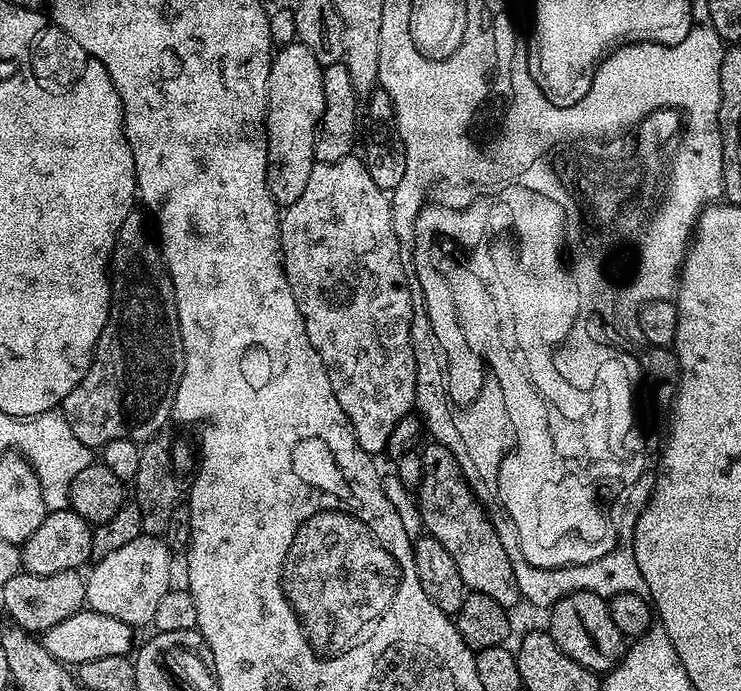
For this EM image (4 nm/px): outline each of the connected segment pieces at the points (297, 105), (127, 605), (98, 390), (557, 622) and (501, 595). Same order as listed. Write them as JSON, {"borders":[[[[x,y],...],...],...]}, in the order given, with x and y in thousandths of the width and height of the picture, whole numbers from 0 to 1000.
{"borders":[[[[395,61],[371,71],[364,96],[362,165],[356,171],[356,187],[362,190],[362,274],[379,302],[391,300],[402,292],[402,287],[408,287],[408,275],[413,275],[418,246],[426,236],[424,211],[437,158],[436,106],[429,84],[424,84],[410,64]]],[[[193,773],[181,779],[181,784],[170,784],[165,796],[154,796],[154,802],[134,806],[123,818],[124,829],[116,834],[113,867],[117,878],[126,886],[159,894],[159,900],[179,906],[204,904],[219,860],[224,860],[235,845],[232,809],[235,800],[217,777]]],[[[178,305],[170,315],[170,321],[165,321],[162,329],[162,340],[159,343],[159,365],[162,359],[162,382],[170,392],[178,394],[178,405],[173,405],[167,411],[167,399],[162,394],[152,392],[151,401],[151,447],[146,450],[146,465],[140,473],[140,480],[135,485],[135,493],[130,498],[130,514],[124,518],[124,528],[119,531],[119,540],[111,547],[111,553],[105,553],[105,559],[100,559],[100,564],[94,564],[94,570],[86,579],[84,595],[89,611],[94,611],[94,622],[100,622],[105,640],[111,640],[119,648],[126,651],[139,650],[143,640],[154,640],[154,634],[175,634],[185,640],[205,635],[215,625],[223,624],[224,615],[232,608],[232,589],[235,588],[235,576],[240,570],[240,553],[246,553],[246,535],[248,534],[248,502],[246,501],[246,483],[243,482],[243,467],[240,466],[240,449],[235,437],[235,414],[232,404],[227,401],[227,389],[221,384],[217,366],[213,363],[213,353],[209,346],[200,347],[200,342],[194,337],[196,314],[188,313],[188,305]]],[[[804,854],[771,857],[745,876],[738,887],[737,913],[765,949],[775,952],[775,958],[791,964],[798,973],[816,975],[841,952],[845,923],[839,912],[829,906],[829,894],[823,894],[821,868],[810,863],[814,861]]],[[[578,640],[570,648],[570,698],[564,708],[564,745],[571,768],[576,774],[591,779],[596,790],[602,790],[607,808],[618,818],[618,831],[623,831],[623,842],[632,857],[656,860],[656,865],[667,865],[672,877],[691,883],[704,864],[699,854],[699,842],[694,836],[694,819],[688,819],[688,808],[683,808],[683,796],[677,796],[677,784],[669,771],[669,760],[657,735],[648,728],[632,695],[623,686],[613,657],[599,643]]]]}

